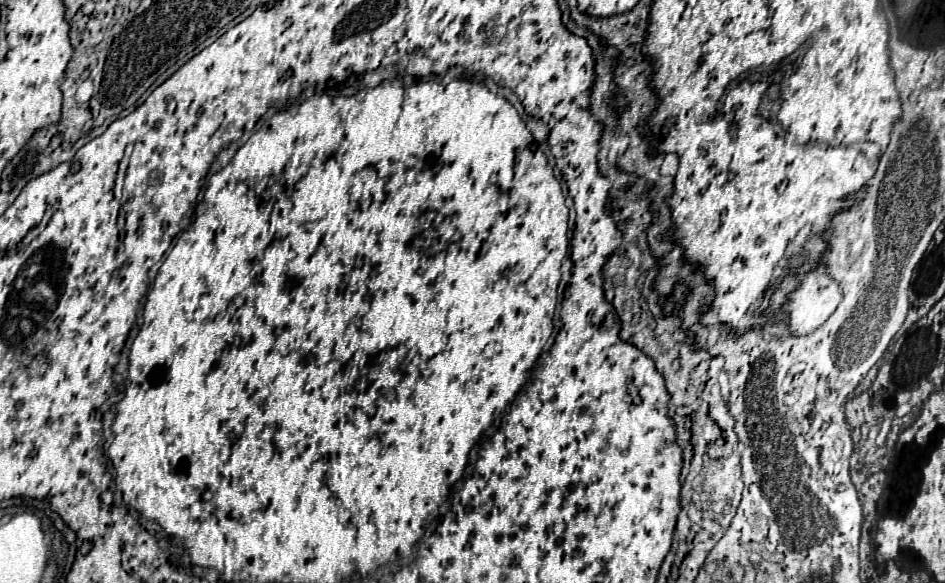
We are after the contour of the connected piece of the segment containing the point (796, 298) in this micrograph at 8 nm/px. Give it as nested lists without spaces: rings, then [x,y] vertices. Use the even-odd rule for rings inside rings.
[[[817,270],[813,274],[801,274],[799,278],[801,278],[801,286],[795,294],[789,296],[787,312],[791,316],[791,332],[793,334],[809,334],[815,328],[819,328],[837,310],[837,306],[843,300],[843,292],[833,292],[833,290],[839,290],[839,288],[833,286],[837,282],[833,280],[829,284],[829,276],[819,276]]]

